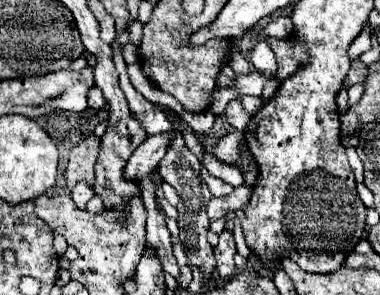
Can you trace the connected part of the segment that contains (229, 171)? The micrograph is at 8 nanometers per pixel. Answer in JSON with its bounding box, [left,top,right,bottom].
[202,149,244,187]

